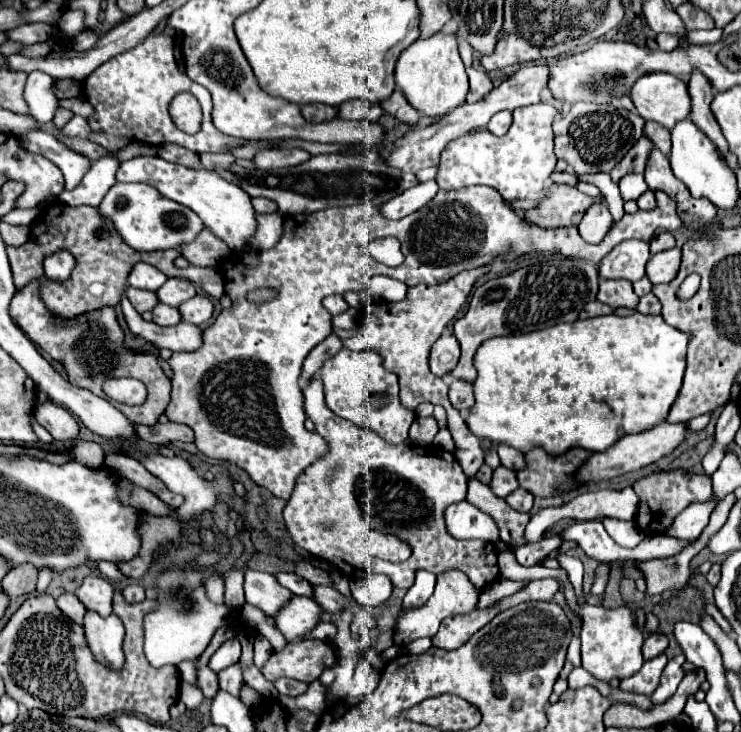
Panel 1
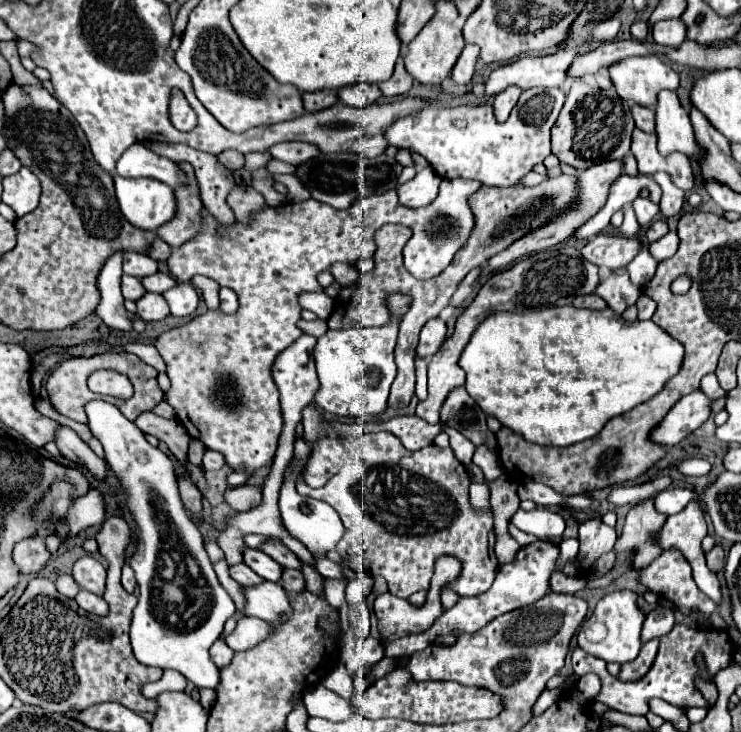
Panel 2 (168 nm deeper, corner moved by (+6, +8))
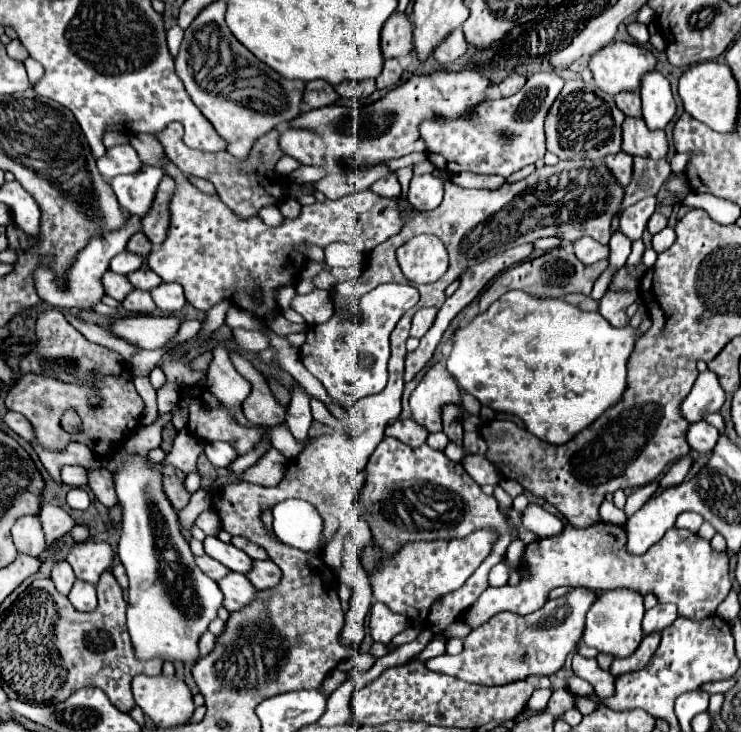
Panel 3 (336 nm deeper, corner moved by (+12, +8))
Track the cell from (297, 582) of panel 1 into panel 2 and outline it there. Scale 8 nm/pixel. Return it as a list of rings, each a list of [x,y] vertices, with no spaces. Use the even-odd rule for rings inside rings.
[[[244,548],[242,550],[242,560],[244,560],[246,566],[250,566],[258,576],[262,576],[268,582],[278,582],[280,576],[282,576],[282,566],[260,550]]]

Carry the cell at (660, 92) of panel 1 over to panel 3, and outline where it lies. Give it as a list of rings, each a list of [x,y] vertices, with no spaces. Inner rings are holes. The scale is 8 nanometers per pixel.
[[[612,42],[590,58],[590,70],[596,86],[606,94],[638,92],[642,76],[656,70],[656,56],[630,42]]]

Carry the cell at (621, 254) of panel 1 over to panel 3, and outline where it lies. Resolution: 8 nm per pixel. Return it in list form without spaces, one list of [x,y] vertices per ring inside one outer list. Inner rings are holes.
[[[588,236],[578,238],[574,242],[574,254],[584,262],[584,264],[594,264],[598,260],[606,260],[610,256],[610,248],[606,244],[600,244]]]

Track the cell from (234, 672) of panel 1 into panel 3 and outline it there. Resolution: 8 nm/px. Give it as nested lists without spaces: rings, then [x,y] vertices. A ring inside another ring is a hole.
[[[204,632],[200,636],[200,656],[208,656],[216,646],[216,636],[212,632]]]

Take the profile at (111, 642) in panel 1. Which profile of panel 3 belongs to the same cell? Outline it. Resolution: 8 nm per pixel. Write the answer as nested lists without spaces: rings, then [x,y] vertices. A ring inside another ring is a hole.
[[[76,580],[70,594],[68,594],[68,600],[72,602],[72,606],[80,612],[92,612],[96,606],[98,606],[98,600],[96,600],[96,588],[88,582],[80,582]]]

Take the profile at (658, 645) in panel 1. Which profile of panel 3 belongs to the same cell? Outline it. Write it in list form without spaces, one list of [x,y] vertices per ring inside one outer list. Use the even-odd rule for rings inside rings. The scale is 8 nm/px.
[[[656,604],[654,608],[646,610],[644,620],[642,620],[642,630],[644,634],[650,632],[662,632],[664,628],[668,628],[674,620],[676,620],[676,606],[672,604]]]

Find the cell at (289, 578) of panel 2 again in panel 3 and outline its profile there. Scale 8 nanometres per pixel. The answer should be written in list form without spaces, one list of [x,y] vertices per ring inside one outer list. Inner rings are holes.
[[[264,560],[264,562],[254,562],[252,572],[248,572],[246,576],[254,582],[258,590],[268,590],[280,582],[282,570],[272,560]]]

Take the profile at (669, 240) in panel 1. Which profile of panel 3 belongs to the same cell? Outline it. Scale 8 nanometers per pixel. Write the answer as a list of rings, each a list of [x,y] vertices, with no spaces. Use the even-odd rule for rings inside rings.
[[[654,212],[652,218],[648,220],[648,232],[650,232],[650,234],[658,234],[660,230],[666,228],[666,222],[668,222],[666,216],[662,216],[660,212]]]

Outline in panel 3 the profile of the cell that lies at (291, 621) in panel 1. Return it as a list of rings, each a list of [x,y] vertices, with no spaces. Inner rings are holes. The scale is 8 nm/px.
[[[230,572],[228,576],[224,576],[218,582],[222,594],[224,594],[224,608],[228,612],[238,612],[244,606],[248,606],[250,602],[256,600],[258,588],[244,576],[244,574],[236,574]]]

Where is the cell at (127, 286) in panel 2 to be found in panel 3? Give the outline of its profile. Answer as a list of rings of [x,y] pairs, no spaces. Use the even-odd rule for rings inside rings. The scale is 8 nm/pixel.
[[[110,270],[104,274],[102,284],[104,284],[106,294],[112,296],[114,300],[118,300],[118,302],[122,302],[122,300],[124,300],[124,298],[134,290],[134,286],[128,282],[126,276],[120,276],[120,274],[110,272]]]

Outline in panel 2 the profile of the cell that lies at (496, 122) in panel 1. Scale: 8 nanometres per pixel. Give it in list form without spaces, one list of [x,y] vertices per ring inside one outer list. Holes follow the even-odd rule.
[[[510,86],[510,88],[502,90],[502,94],[498,94],[494,98],[494,112],[496,112],[498,122],[504,122],[506,120],[506,116],[510,114],[510,110],[516,106],[520,94],[522,94],[522,90],[518,90],[516,86]]]

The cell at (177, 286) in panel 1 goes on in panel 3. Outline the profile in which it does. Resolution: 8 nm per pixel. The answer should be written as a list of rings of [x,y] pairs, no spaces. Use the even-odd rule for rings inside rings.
[[[142,268],[132,272],[132,274],[128,274],[128,280],[132,282],[134,288],[140,288],[140,290],[154,290],[156,286],[162,284],[162,278],[156,272],[142,270]]]

